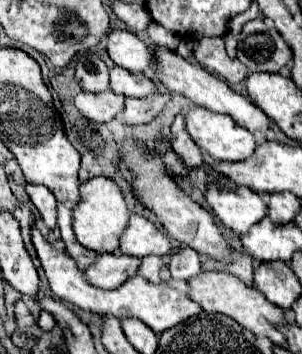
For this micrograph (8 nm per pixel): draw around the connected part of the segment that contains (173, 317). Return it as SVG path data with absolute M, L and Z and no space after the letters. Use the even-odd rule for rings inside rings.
M33 228L33 244L35 244L37 256L41 260L41 266L45 270L45 276L49 280L53 294L85 312L95 312L101 316L105 316L105 314L131 316L131 318L137 318L143 324L147 324L155 334L161 334L163 330L169 330L171 326L177 326L179 322L185 322L187 318L197 316L201 312L201 306L197 302L193 302L189 296L177 292L175 288L171 288L167 284L151 284L139 276L129 278L125 284L121 284L115 290L95 288L83 280L83 274L77 268L77 264L65 252L55 250L37 228Z

